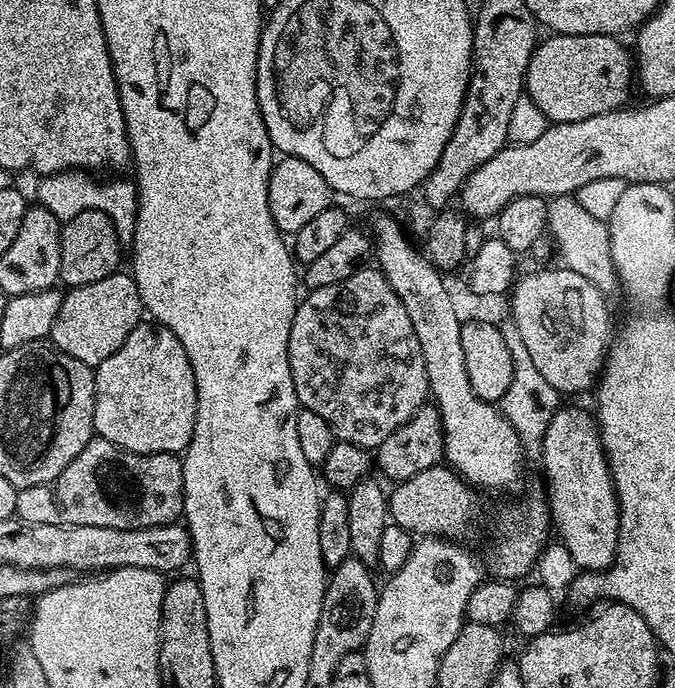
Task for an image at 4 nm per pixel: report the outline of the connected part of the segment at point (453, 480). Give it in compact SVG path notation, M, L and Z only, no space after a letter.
M443 463L430 466L430 470L422 470L422 474L414 474L414 478L406 478L395 485L396 489L388 492L388 514L391 523L402 526L402 530L411 532L416 538L464 538L468 532L468 519L476 512L476 496L473 485L464 479L461 473Z

